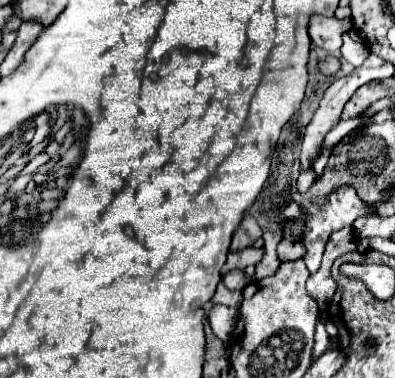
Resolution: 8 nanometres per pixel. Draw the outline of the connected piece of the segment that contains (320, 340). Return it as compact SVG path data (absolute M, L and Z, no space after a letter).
M316 320L316 330L314 330L314 348L316 348L316 358L320 354L324 354L324 348L330 344L330 338L326 334L326 328L324 328L324 322L322 320Z

